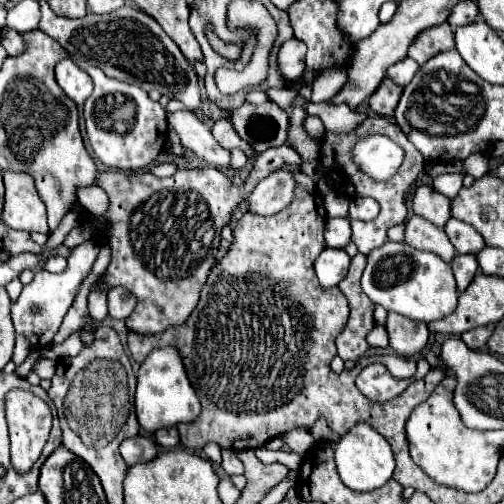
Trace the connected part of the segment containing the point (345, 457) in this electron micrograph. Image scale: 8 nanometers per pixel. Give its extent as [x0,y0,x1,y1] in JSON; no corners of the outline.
[335,422,395,492]

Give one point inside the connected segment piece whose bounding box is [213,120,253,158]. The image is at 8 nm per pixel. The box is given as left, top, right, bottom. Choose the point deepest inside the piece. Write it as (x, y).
(223, 131)

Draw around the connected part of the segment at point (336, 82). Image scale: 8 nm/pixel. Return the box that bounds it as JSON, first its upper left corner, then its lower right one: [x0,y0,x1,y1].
[309,68,347,102]

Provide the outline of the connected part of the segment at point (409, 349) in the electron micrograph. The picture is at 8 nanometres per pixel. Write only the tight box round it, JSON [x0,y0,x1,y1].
[387,312,429,356]

